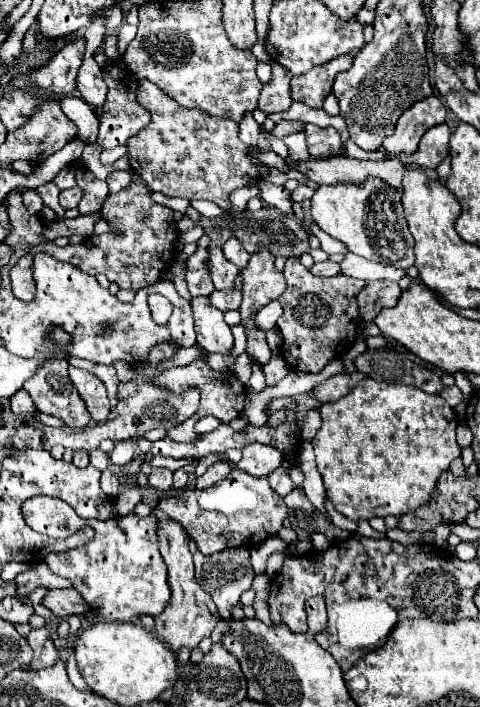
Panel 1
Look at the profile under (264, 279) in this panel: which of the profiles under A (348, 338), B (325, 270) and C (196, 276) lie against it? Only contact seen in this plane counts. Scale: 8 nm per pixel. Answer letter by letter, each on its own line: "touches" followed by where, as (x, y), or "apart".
A: touches (286, 285)
B: apart
C: apart

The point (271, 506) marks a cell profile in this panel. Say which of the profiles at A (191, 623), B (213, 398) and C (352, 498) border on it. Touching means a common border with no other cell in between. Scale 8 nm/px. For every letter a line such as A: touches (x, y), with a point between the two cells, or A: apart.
A: touches (180, 523)
B: apart
C: apart

